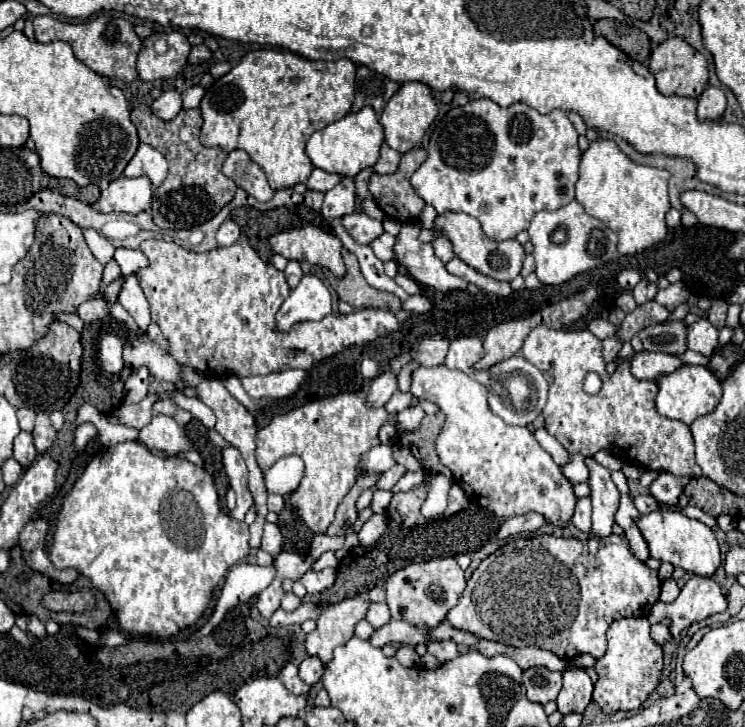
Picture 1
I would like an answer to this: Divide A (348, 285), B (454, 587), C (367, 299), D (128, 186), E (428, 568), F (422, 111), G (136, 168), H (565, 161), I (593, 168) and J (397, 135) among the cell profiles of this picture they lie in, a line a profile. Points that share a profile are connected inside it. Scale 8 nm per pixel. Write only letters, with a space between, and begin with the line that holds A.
A C
B E
D
F J
G
H
I

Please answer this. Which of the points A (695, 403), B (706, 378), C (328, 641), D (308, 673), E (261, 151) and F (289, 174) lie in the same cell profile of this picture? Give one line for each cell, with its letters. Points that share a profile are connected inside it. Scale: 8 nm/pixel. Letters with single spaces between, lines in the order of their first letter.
A B
C
D
E F

